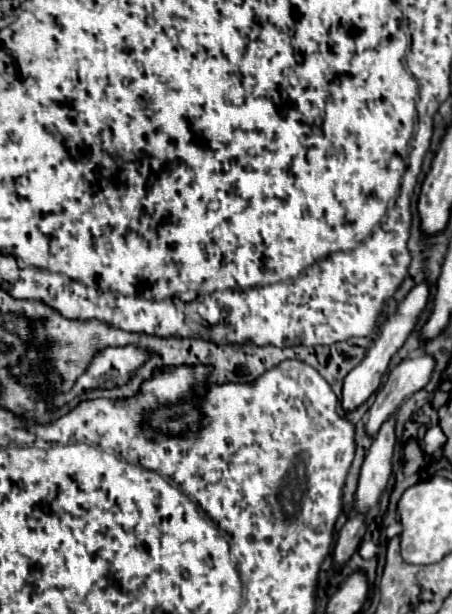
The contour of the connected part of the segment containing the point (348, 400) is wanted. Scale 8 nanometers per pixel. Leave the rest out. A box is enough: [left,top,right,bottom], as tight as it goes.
[342,282,428,412]

